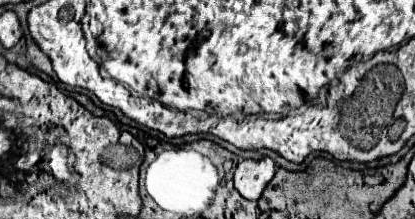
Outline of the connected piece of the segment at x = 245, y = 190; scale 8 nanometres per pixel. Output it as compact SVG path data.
M271 157L261 159L243 159L235 169L235 189L249 201L261 197L265 185L275 175L275 161Z

